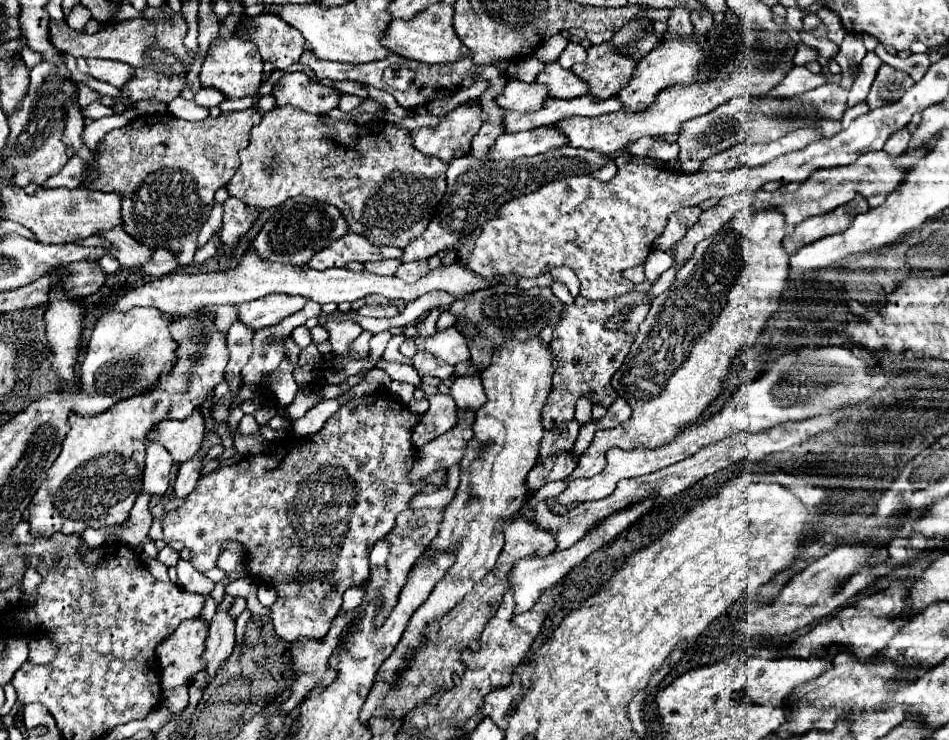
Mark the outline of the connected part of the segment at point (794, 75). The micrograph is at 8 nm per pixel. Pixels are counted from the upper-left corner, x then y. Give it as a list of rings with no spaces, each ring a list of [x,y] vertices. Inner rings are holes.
[[[792,67],[786,81],[782,81],[778,85],[778,89],[774,89],[770,95],[774,95],[776,91],[780,91],[782,99],[786,97],[794,97],[794,95],[800,95],[804,91],[810,91],[810,89],[816,89],[820,85],[824,85],[824,77],[822,75],[814,75],[810,73],[806,67]]]

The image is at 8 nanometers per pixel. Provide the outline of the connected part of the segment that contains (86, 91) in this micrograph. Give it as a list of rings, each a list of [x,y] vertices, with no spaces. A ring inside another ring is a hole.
[[[80,83],[78,85],[78,105],[80,105],[80,109],[86,109],[90,103],[94,103],[94,101],[100,101],[102,99],[102,95],[98,93],[98,91],[92,91],[88,85],[84,85],[84,83]]]

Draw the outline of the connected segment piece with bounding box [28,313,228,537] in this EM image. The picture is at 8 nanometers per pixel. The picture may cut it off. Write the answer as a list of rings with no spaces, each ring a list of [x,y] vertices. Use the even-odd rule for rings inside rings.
[[[192,313],[192,315],[182,315],[178,319],[172,321],[170,327],[170,333],[174,337],[174,341],[178,343],[176,347],[176,361],[170,369],[170,373],[164,373],[160,375],[160,381],[156,381],[156,385],[152,385],[152,389],[146,389],[144,393],[138,393],[136,397],[128,397],[126,401],[120,401],[116,405],[112,405],[112,409],[106,409],[98,415],[76,415],[72,413],[70,415],[70,431],[62,443],[62,451],[58,455],[58,459],[54,461],[54,465],[50,467],[44,483],[40,485],[40,489],[36,491],[36,495],[32,497],[32,503],[30,503],[30,533],[36,535],[36,537],[50,537],[52,533],[60,531],[60,533],[66,533],[66,535],[74,535],[74,533],[82,533],[86,527],[92,527],[92,529],[100,529],[100,527],[108,527],[108,525],[118,525],[118,523],[124,523],[130,515],[130,487],[140,487],[142,483],[142,471],[144,471],[144,437],[146,433],[150,431],[150,427],[154,427],[156,423],[160,423],[162,419],[186,419],[188,413],[192,413],[198,405],[204,403],[204,399],[212,393],[212,389],[224,379],[224,369],[226,369],[226,363],[228,363],[228,343],[226,343],[226,335],[216,327],[216,325],[208,325],[208,321],[196,321],[196,317],[200,317],[200,313]],[[204,325],[208,325],[208,329],[212,329],[208,341],[200,341],[200,329],[204,329]]]

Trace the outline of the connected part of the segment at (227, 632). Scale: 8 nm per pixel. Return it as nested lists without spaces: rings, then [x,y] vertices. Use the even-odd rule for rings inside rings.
[[[226,595],[224,601],[218,605],[216,609],[216,615],[210,623],[210,629],[208,629],[208,639],[206,639],[206,649],[202,653],[202,659],[206,663],[204,667],[204,673],[208,675],[208,681],[200,687],[200,691],[208,689],[208,685],[214,681],[216,677],[216,671],[220,669],[220,665],[232,655],[234,651],[234,619],[230,615],[226,615],[226,609],[232,605],[234,597]]]

